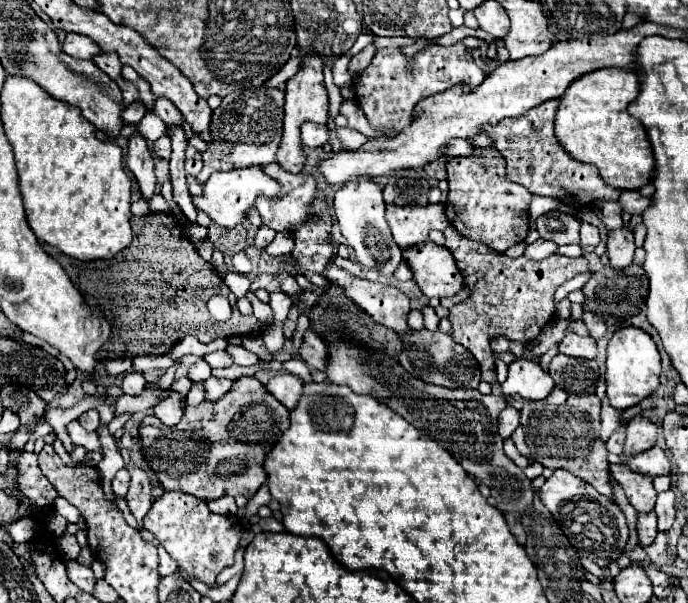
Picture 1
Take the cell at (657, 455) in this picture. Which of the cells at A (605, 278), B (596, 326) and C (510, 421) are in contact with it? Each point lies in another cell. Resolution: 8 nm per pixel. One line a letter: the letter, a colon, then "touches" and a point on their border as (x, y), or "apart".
A: apart
B: apart
C: apart

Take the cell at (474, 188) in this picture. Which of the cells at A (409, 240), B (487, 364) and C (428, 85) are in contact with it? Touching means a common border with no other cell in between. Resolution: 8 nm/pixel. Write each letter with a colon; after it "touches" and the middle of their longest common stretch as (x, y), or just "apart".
A: touches (445, 213)
B: touches (475, 241)
C: apart

